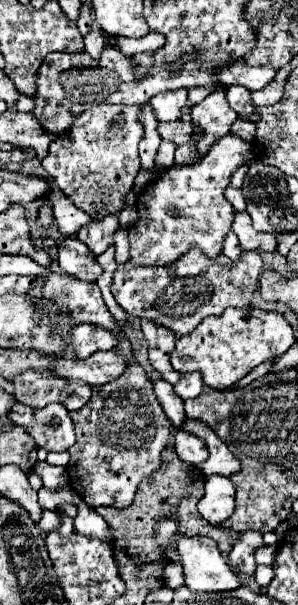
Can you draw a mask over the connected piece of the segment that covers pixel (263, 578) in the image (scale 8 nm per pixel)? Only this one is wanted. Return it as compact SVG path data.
M257 566L255 580L259 582L259 586L269 586L271 578L273 578L273 568L271 566Z

